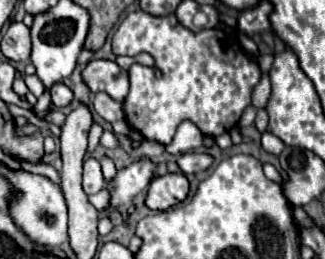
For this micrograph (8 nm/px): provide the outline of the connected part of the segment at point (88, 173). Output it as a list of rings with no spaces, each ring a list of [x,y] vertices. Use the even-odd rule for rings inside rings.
[[[88,157],[84,161],[84,181],[82,187],[86,191],[86,195],[94,195],[104,187],[104,177],[102,177],[102,169],[100,163],[92,157]]]

